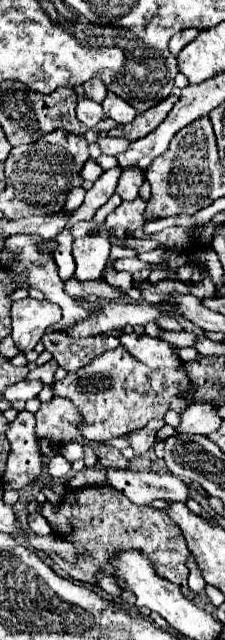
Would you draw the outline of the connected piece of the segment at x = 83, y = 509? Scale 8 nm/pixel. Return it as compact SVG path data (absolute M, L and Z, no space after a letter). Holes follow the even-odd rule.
M87 486L87 488L77 488L77 490L73 490L73 494L65 496L65 500L57 512L52 503L45 501L42 504L41 514L51 522L51 526L55 528L55 532L61 538L71 540L79 548L77 564L73 564L73 566L55 554L49 554L57 562L57 566L61 570L65 570L73 580L95 584L97 568L105 568L107 572L111 572L109 558L115 550L139 548L153 560L159 576L177 584L181 588L183 596L187 596L189 600L195 598L195 594L187 586L187 576L189 576L187 558L191 552L185 546L181 530L175 528L175 524L171 524L171 520L167 520L167 516L163 516L163 510L141 508L141 506L133 504L123 492L119 492L111 486ZM83 548L85 548L87 558L81 556Z

